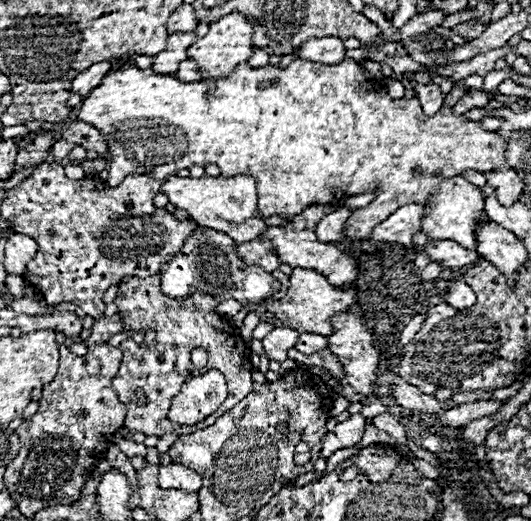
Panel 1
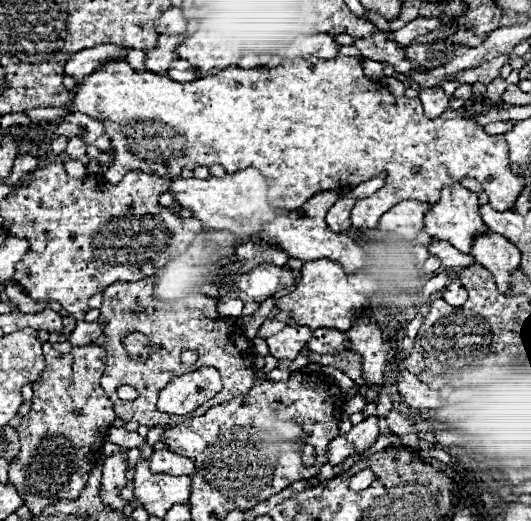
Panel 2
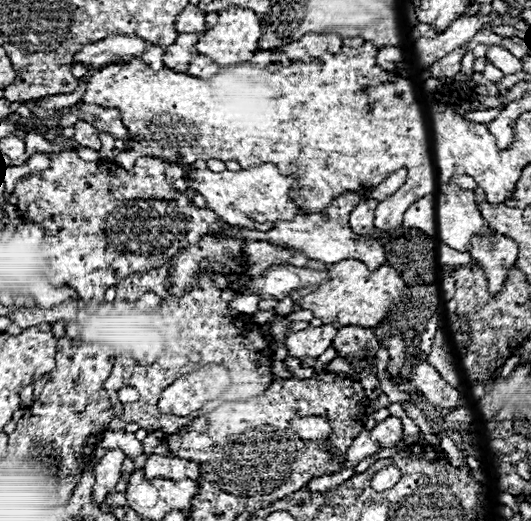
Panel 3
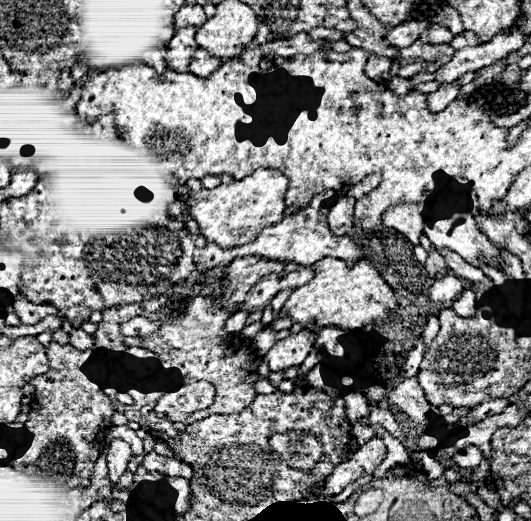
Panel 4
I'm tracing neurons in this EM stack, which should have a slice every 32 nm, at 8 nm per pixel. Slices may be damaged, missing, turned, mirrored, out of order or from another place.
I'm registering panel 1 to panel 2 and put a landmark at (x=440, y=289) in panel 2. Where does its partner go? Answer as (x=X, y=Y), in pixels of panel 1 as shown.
(x=444, y=292)

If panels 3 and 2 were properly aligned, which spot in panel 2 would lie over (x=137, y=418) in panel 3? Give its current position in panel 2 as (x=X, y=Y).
(x=138, y=416)

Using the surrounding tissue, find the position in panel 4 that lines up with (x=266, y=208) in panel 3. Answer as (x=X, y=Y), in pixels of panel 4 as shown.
(x=253, y=219)

